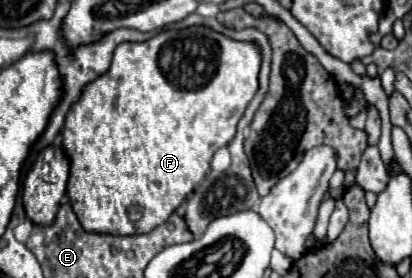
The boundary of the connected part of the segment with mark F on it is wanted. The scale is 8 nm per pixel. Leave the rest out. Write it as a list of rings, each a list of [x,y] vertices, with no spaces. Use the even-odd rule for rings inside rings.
[[[189,26],[181,30],[163,30],[155,34],[151,40],[139,42],[139,44],[119,44],[113,54],[111,68],[89,82],[81,98],[71,106],[69,118],[65,118],[63,126],[63,148],[69,156],[71,162],[71,172],[69,172],[69,182],[67,182],[67,194],[69,202],[73,206],[73,212],[77,214],[81,226],[87,232],[107,232],[107,234],[145,234],[153,230],[155,226],[163,224],[177,208],[179,204],[187,198],[187,194],[193,190],[193,186],[209,172],[211,168],[211,158],[217,148],[227,146],[235,132],[237,132],[237,122],[243,118],[247,104],[255,96],[259,88],[259,68],[261,68],[261,48],[255,42],[239,42],[233,40],[221,32],[213,32],[207,26]],[[131,206],[143,206],[143,218],[139,222],[129,220],[129,208]]]

